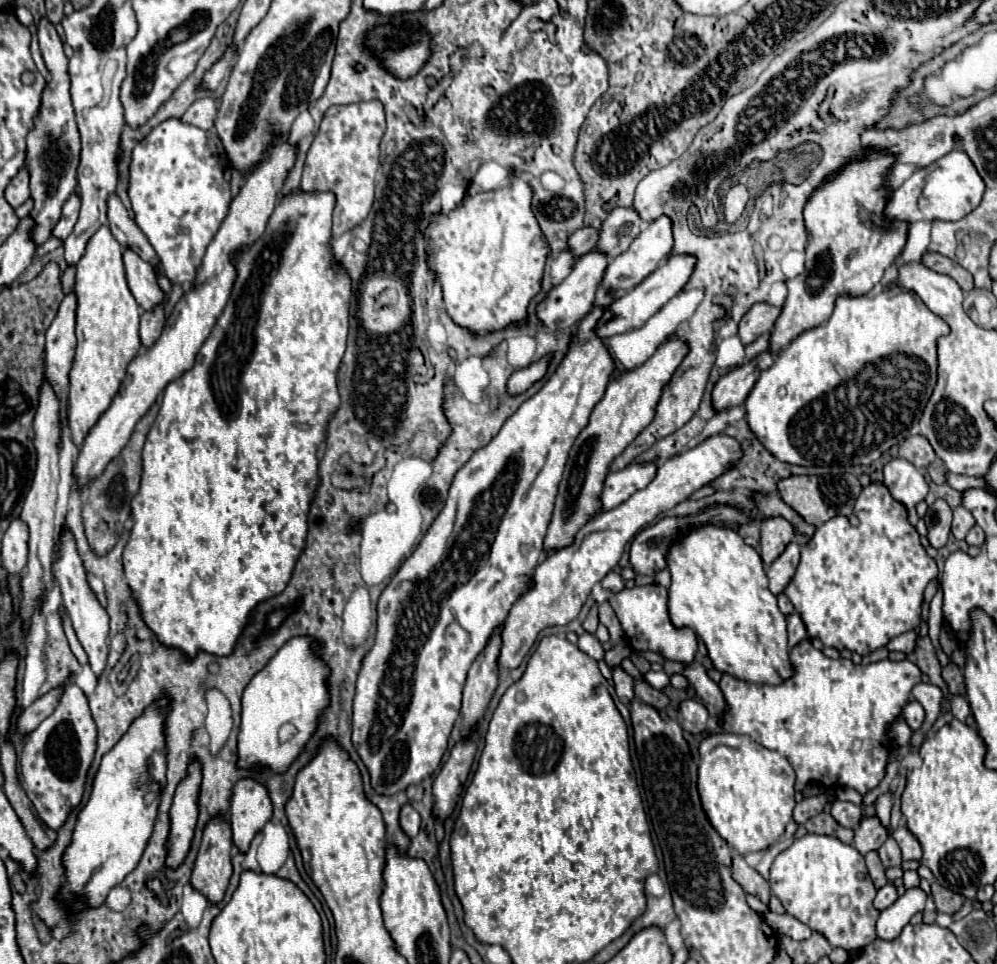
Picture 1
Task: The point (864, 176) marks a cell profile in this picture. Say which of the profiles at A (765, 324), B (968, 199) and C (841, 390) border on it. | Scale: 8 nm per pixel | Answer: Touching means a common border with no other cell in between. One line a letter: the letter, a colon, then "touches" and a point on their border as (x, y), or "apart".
A: touches (776, 319)
B: touches (891, 220)
C: touches (826, 319)

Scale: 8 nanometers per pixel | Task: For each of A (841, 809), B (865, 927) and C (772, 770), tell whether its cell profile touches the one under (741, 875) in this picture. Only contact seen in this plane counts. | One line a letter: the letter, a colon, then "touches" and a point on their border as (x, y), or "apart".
A: apart
B: touches (769, 886)
C: touches (739, 853)

